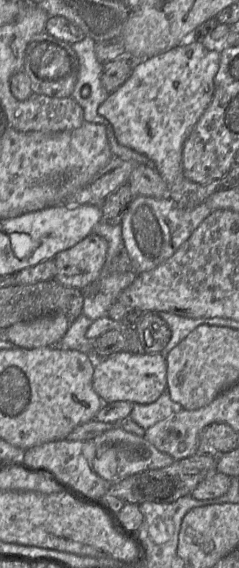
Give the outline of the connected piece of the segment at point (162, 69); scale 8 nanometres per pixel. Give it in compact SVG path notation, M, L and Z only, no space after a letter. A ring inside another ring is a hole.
M188 39L184 43L166 51L164 53L155 55L150 58L143 60L134 61L134 67L130 77L113 93L110 93L106 100L99 106L98 113L100 116L104 117L111 125L116 140L119 144L126 146L130 149L137 151L145 156L147 156L151 161L153 161L155 169L161 175L163 180L167 183L170 191L171 197L184 195L185 192L191 187L192 184L188 181L183 172L182 168L182 149L185 140L189 136L190 132L193 130L199 119L204 114L205 110L210 105L213 95L214 95L214 79L218 72L220 65L220 53L215 50L209 50L202 45L199 41L193 41Z

